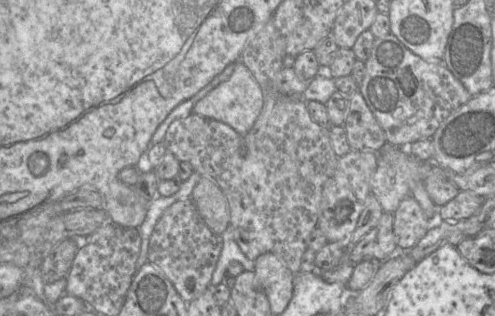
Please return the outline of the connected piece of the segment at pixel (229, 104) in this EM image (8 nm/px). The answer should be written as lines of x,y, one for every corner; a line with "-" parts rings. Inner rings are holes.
235,62
231,76
206,94
193,107
193,113
206,118
221,121
241,135
251,130
263,107
263,92
248,70
241,62

